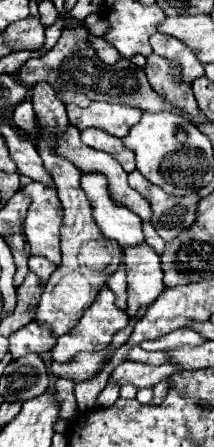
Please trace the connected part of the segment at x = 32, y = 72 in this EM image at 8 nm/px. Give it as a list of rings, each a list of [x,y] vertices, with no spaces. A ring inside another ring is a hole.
[[[78,22],[74,28],[62,30],[60,40],[56,42],[56,46],[50,52],[46,52],[44,56],[38,56],[38,58],[30,58],[18,70],[18,80],[24,82],[24,86],[36,86],[38,82],[48,82],[48,84],[54,86],[56,92],[74,90],[74,92],[86,94],[90,100],[126,104],[126,106],[140,108],[144,112],[160,112],[160,110],[168,110],[168,112],[176,112],[176,114],[180,112],[174,106],[170,106],[168,102],[164,102],[150,88],[144,70],[134,66],[130,60],[120,60],[116,66],[104,64],[96,56],[90,42],[86,40],[88,36],[90,36],[90,32],[84,28],[82,22]]]

